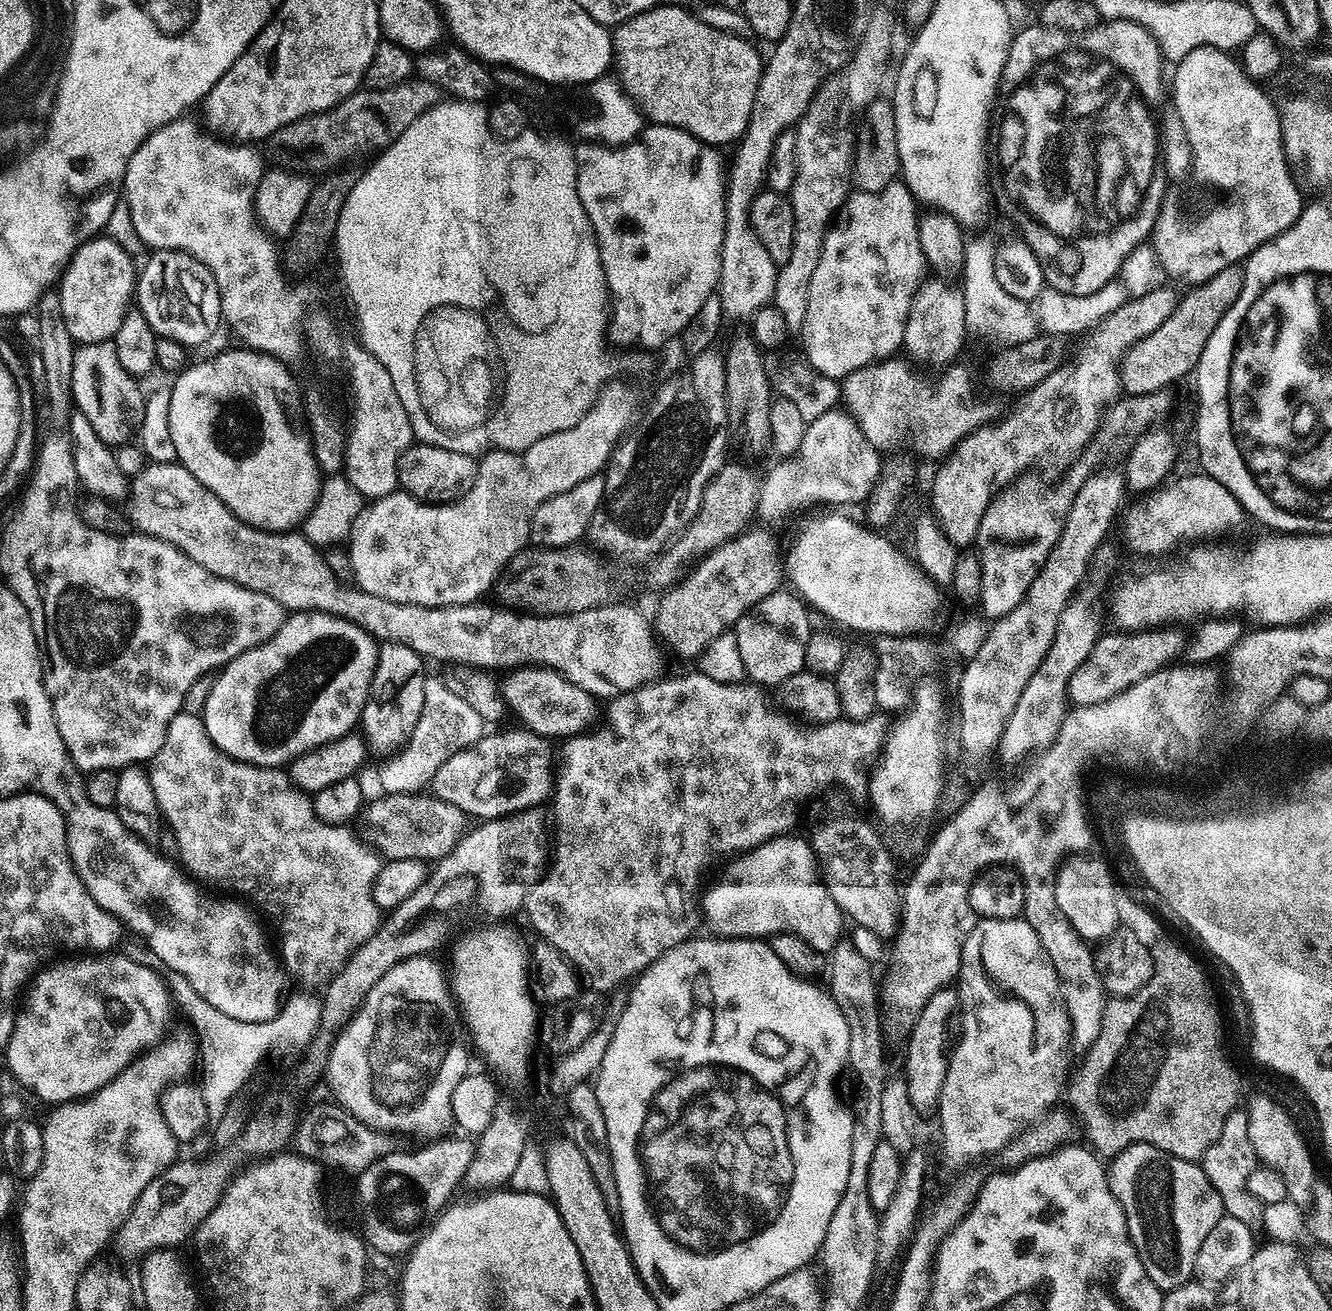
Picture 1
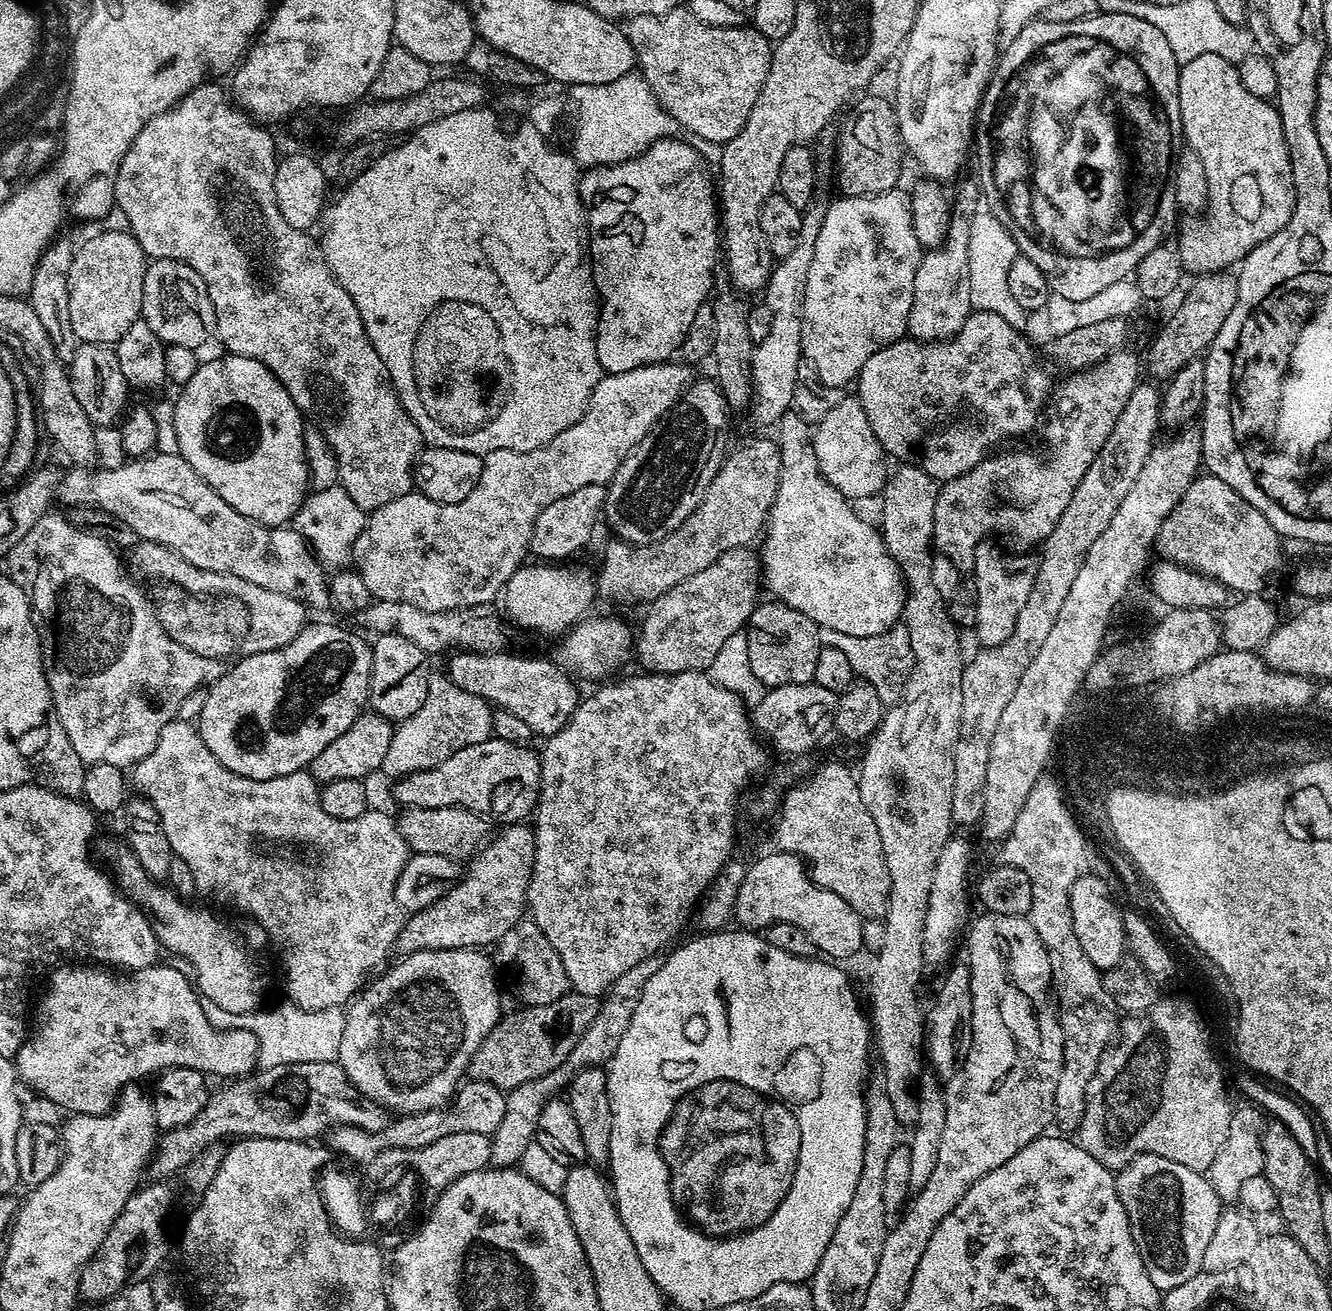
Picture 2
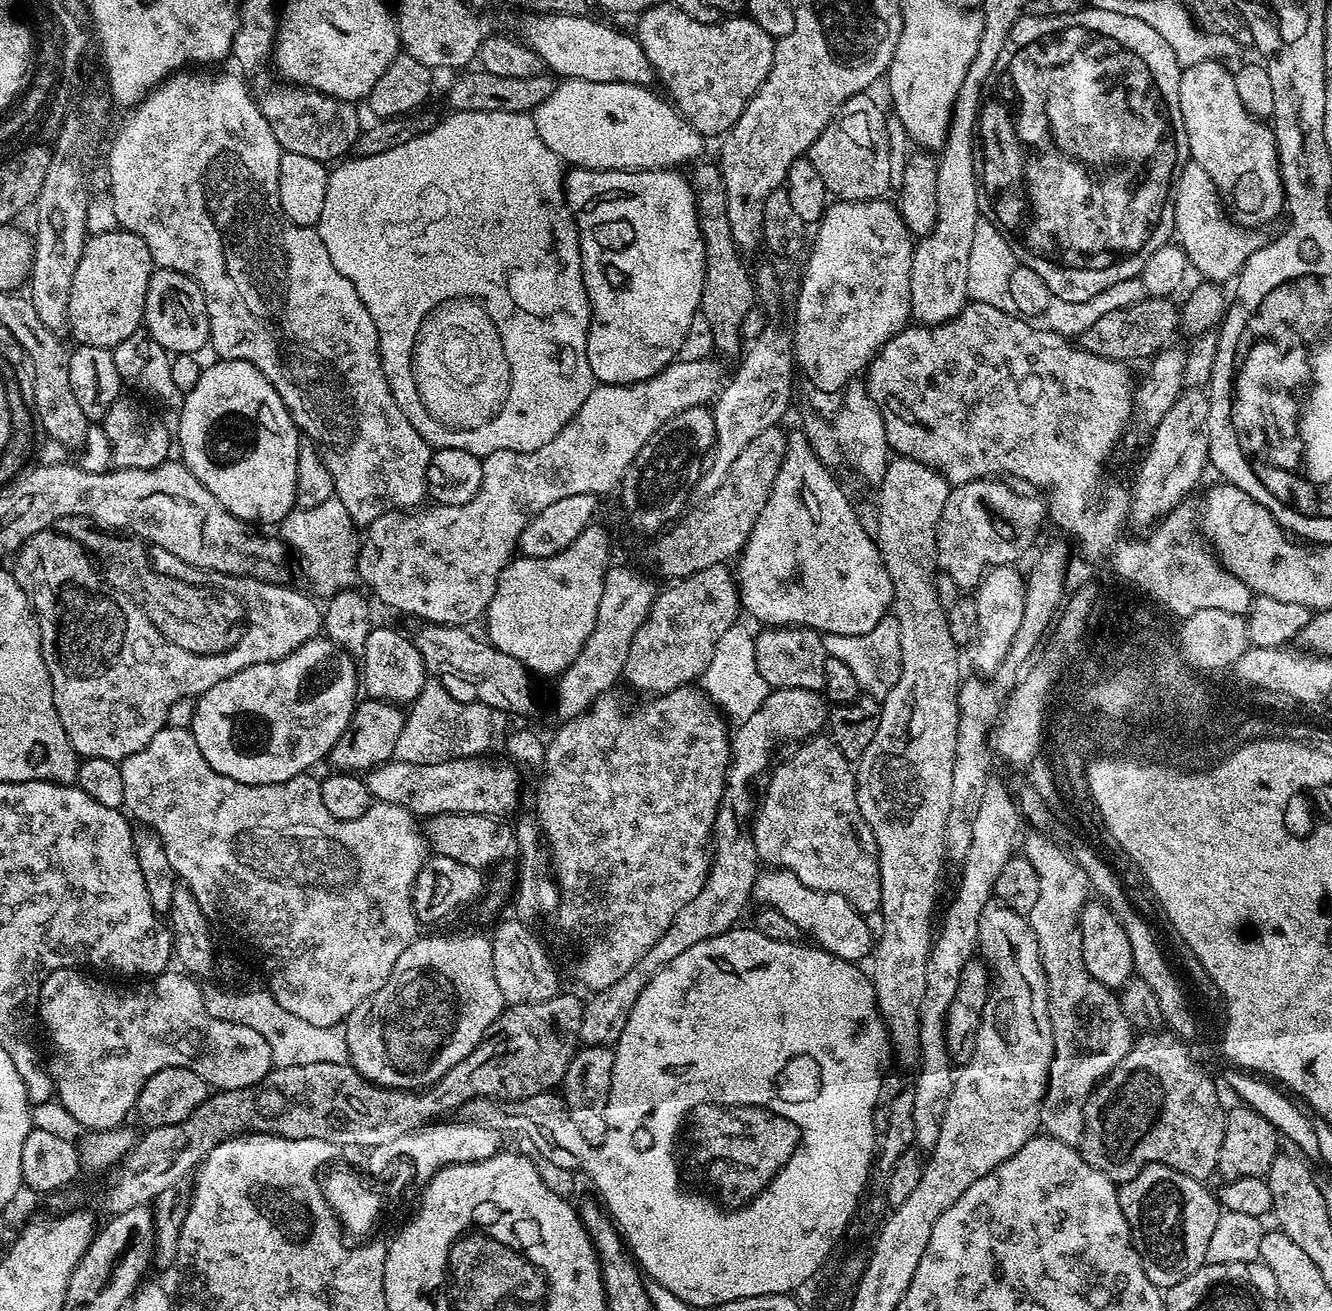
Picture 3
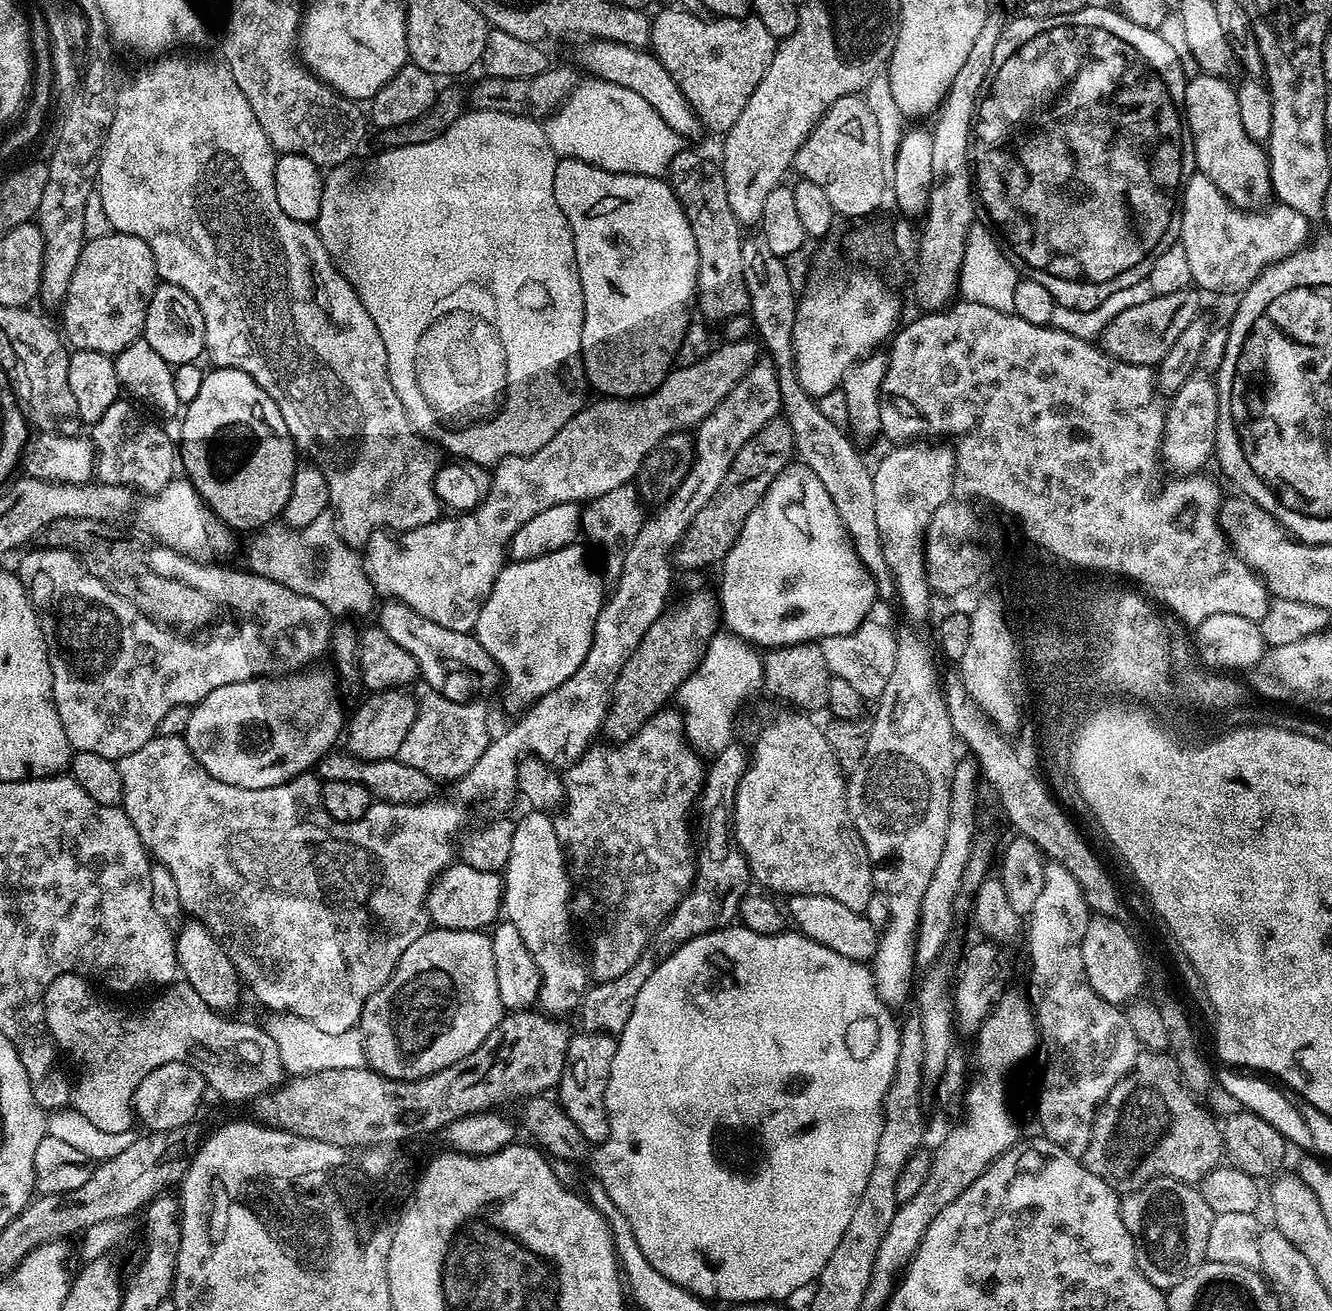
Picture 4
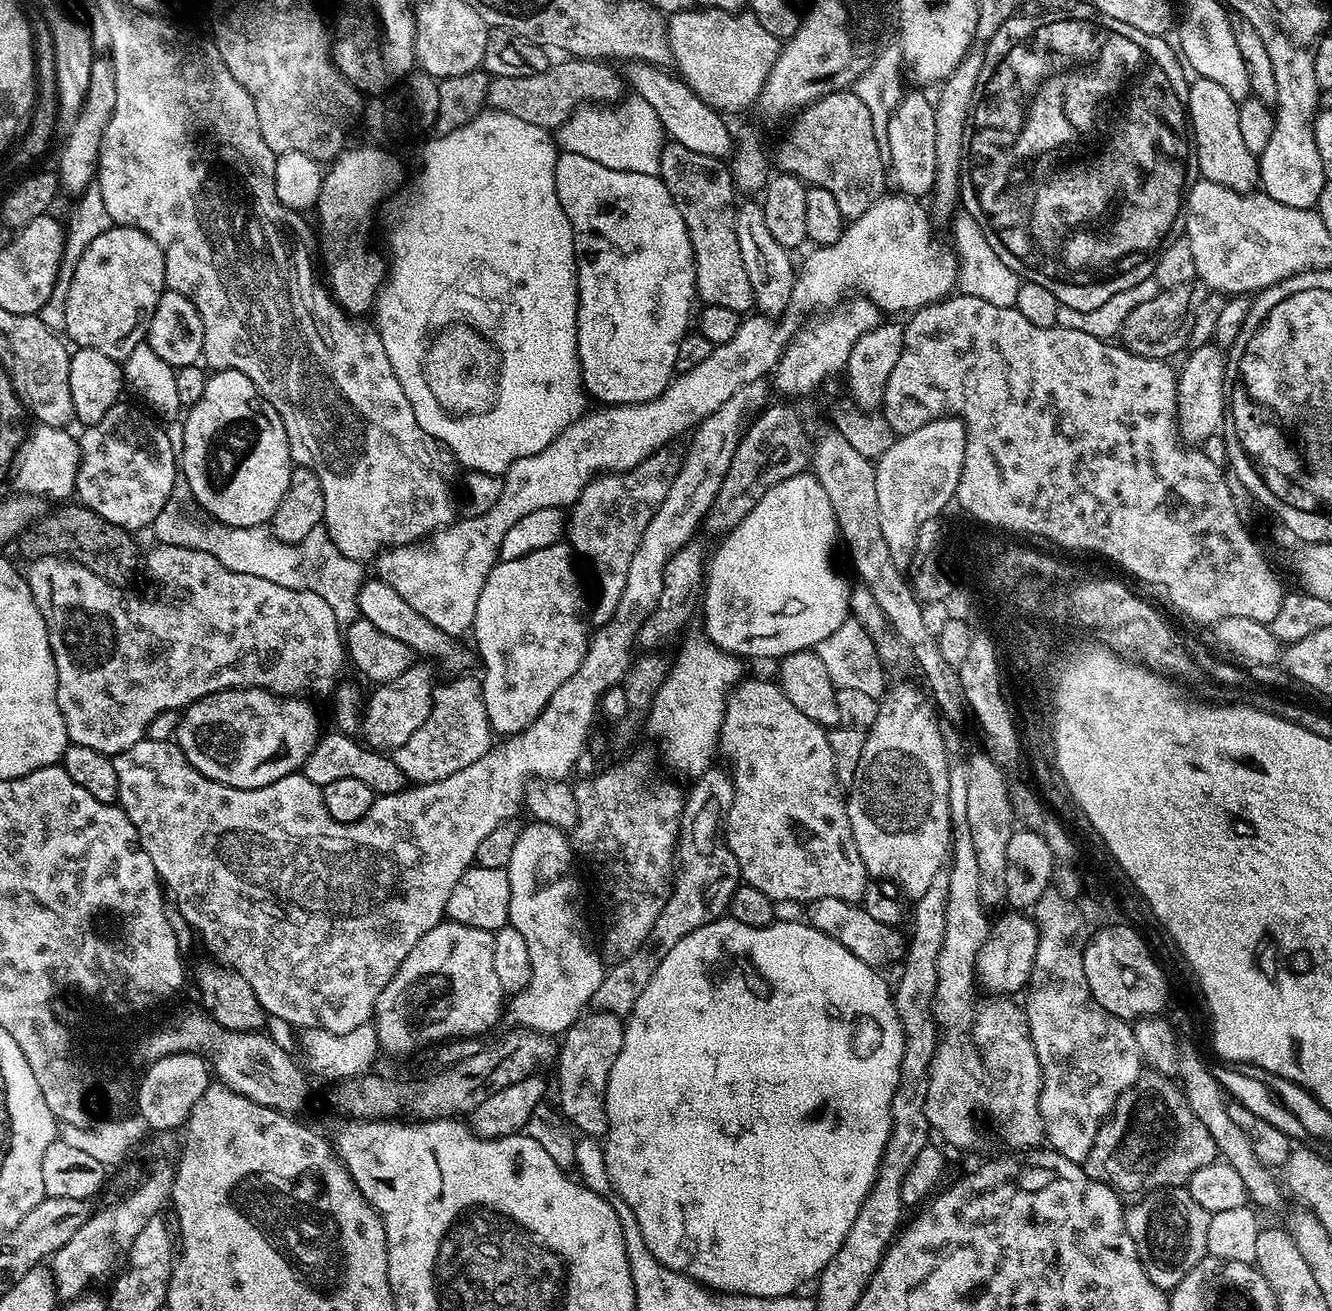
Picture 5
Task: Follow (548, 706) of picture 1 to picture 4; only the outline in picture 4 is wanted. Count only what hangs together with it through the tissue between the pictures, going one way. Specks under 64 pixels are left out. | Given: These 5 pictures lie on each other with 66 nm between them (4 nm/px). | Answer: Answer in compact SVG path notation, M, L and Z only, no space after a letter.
M391 598L383 601L380 608L380 620L378 627L389 636L393 642L398 642L402 650L410 650L410 654L416 660L419 675L429 684L429 689L440 690L444 684L444 676L456 672L461 668L469 672L484 688L492 688L501 683L500 668L486 654L483 646L476 641L472 632L459 632L458 630L446 630L446 626L438 626L438 622L430 622L430 618L422 618L418 610L410 610L401 600Z

